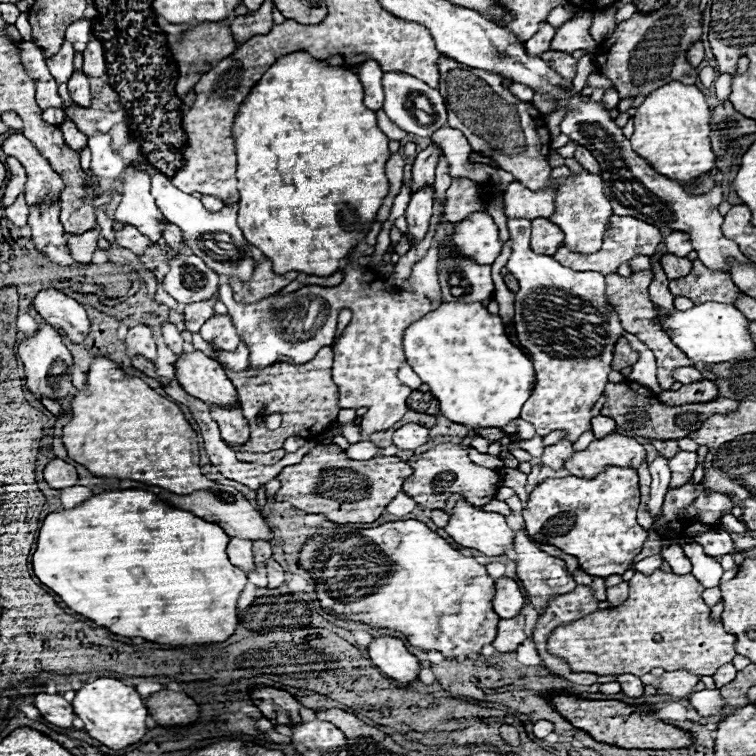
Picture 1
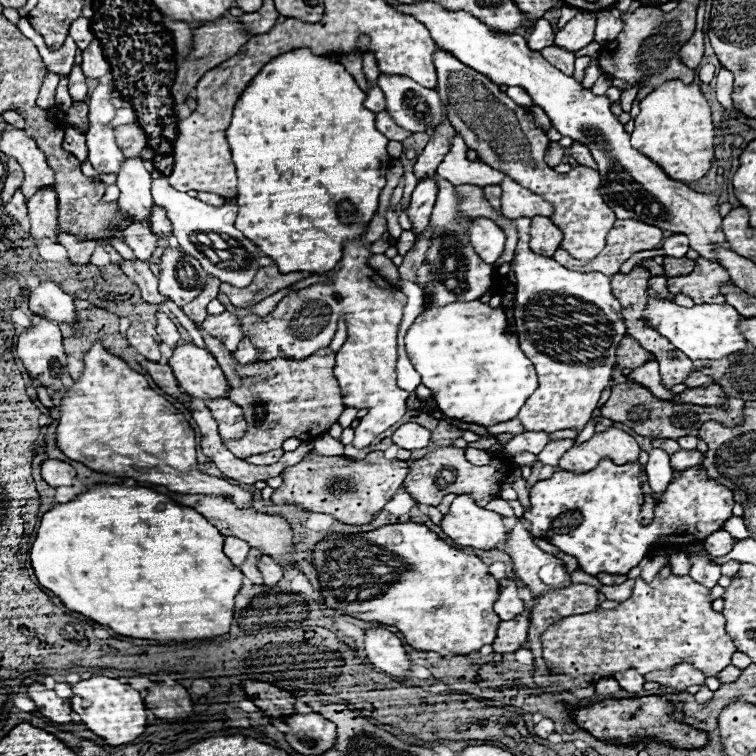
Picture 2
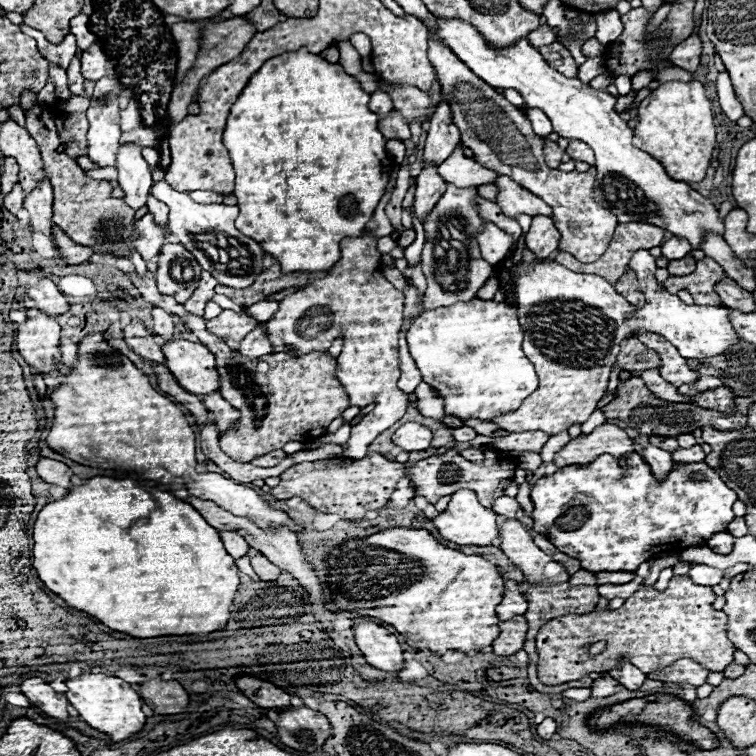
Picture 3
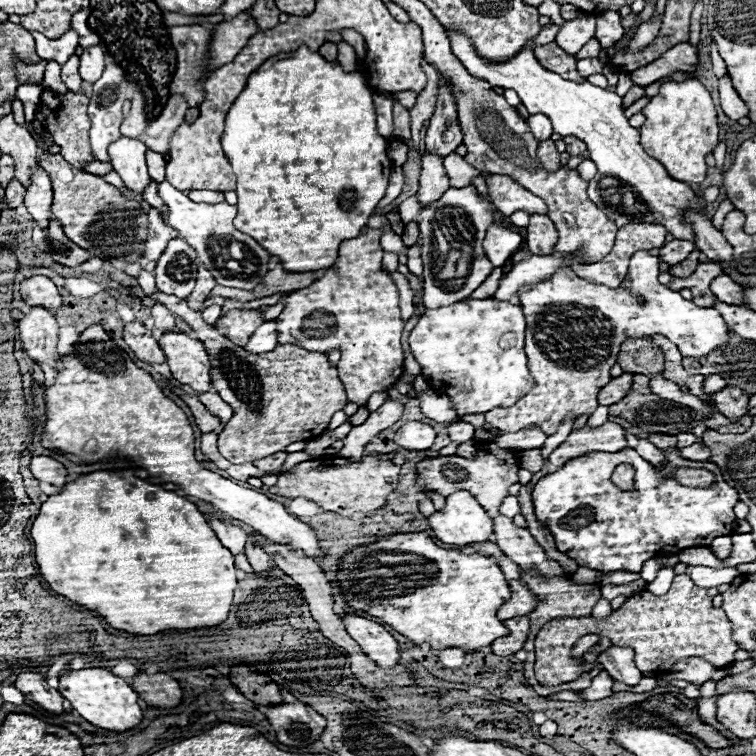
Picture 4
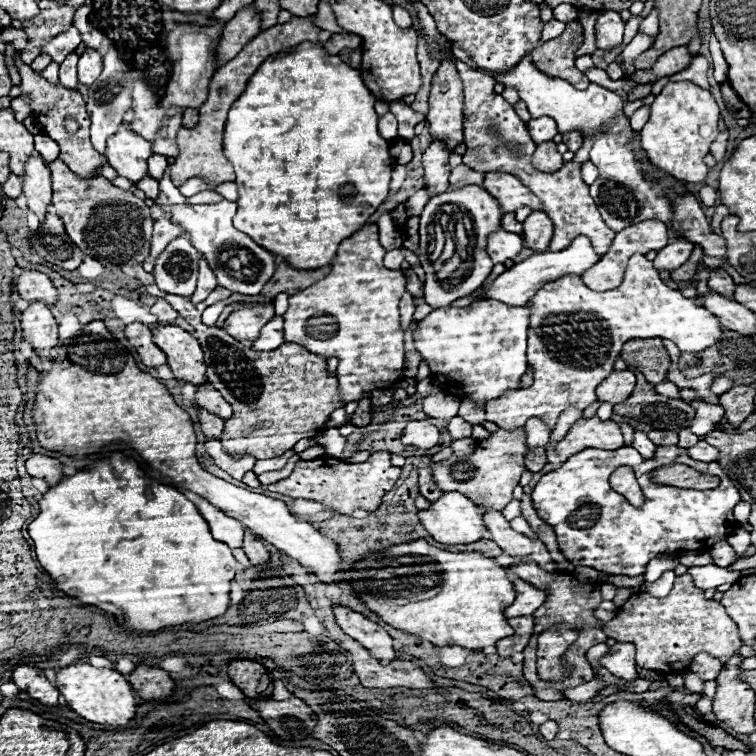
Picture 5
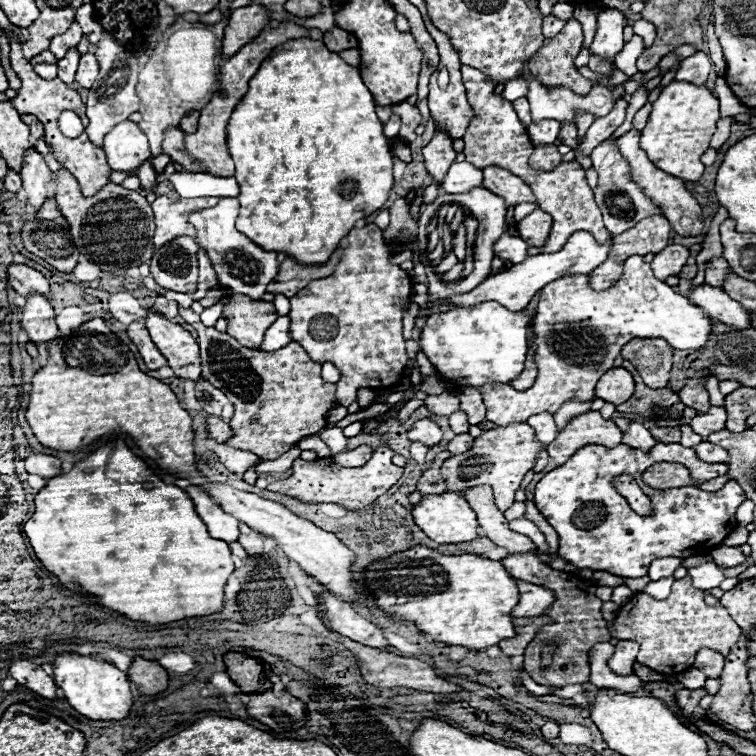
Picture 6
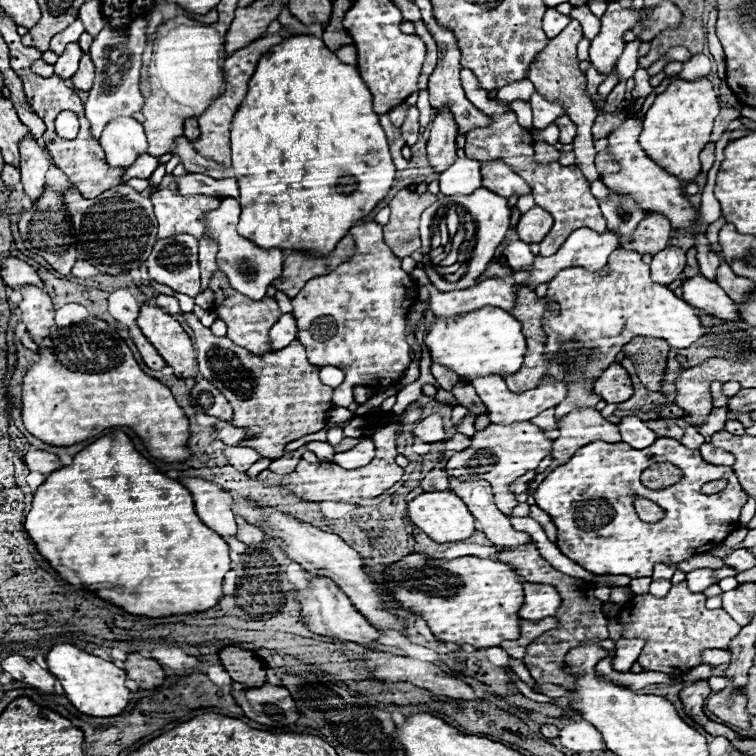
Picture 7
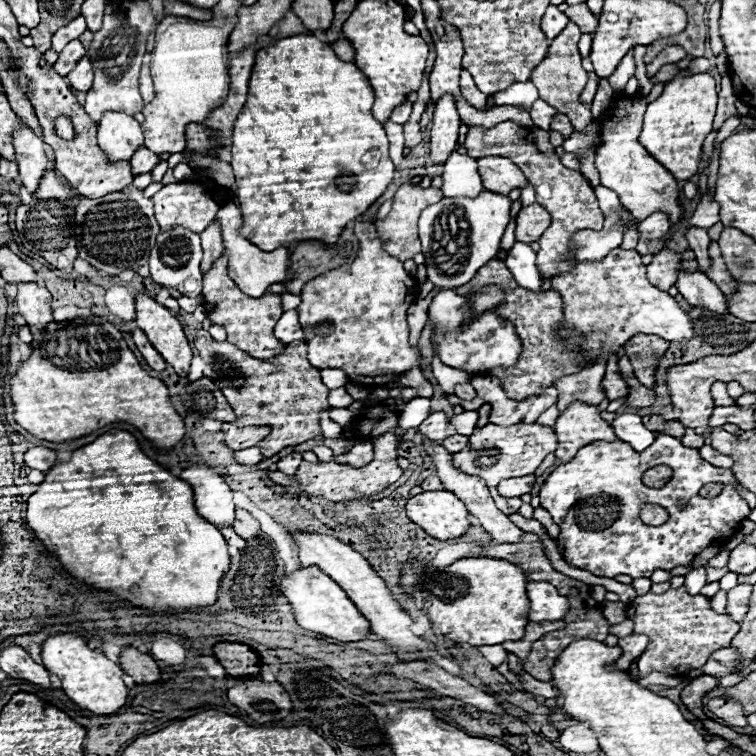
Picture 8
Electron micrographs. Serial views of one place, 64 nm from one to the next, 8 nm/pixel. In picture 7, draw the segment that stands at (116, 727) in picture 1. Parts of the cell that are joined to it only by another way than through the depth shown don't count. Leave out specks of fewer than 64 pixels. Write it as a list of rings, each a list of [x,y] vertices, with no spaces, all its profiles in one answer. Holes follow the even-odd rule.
[[[54,644],[46,656],[50,672],[60,680],[66,698],[76,710],[96,718],[120,716],[130,702],[130,690],[124,686],[126,672],[116,668],[112,662],[106,662],[98,656],[92,656],[84,650],[78,650],[72,644]]]

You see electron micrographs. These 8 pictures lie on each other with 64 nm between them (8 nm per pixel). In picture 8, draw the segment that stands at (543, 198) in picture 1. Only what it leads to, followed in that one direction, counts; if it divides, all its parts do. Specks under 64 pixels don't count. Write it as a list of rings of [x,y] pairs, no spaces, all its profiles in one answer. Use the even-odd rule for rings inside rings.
[[[486,156],[478,160],[478,172],[484,180],[484,188],[498,192],[498,194],[510,194],[516,188],[526,188],[524,174],[508,160],[500,156]]]

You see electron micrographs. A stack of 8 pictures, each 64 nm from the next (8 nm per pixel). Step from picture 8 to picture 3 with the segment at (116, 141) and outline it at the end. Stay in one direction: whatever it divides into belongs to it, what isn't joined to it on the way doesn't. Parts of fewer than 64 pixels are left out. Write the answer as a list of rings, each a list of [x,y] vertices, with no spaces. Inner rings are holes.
[[[124,144],[124,146],[120,146],[118,158],[116,158],[118,184],[126,194],[124,202],[134,210],[140,210],[146,206],[150,186],[154,182],[140,150],[142,150],[140,146]]]

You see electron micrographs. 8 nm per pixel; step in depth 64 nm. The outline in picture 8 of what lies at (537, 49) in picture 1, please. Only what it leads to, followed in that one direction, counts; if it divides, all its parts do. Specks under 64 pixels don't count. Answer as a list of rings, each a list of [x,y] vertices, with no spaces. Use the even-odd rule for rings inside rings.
[[[548,6],[546,14],[542,18],[542,30],[548,38],[554,38],[554,36],[558,36],[558,32],[562,32],[562,28],[566,28],[568,22],[570,22],[570,18],[564,12],[560,12],[556,6]]]

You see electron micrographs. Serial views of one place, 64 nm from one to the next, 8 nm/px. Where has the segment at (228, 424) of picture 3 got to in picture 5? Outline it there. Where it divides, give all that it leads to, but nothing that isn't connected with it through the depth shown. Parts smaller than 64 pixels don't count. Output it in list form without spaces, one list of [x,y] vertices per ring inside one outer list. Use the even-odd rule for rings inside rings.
[[[206,386],[198,388],[196,392],[196,404],[206,408],[208,412],[214,412],[216,416],[222,416],[222,420],[228,420],[232,416],[232,406],[220,396],[218,390],[210,390]]]

